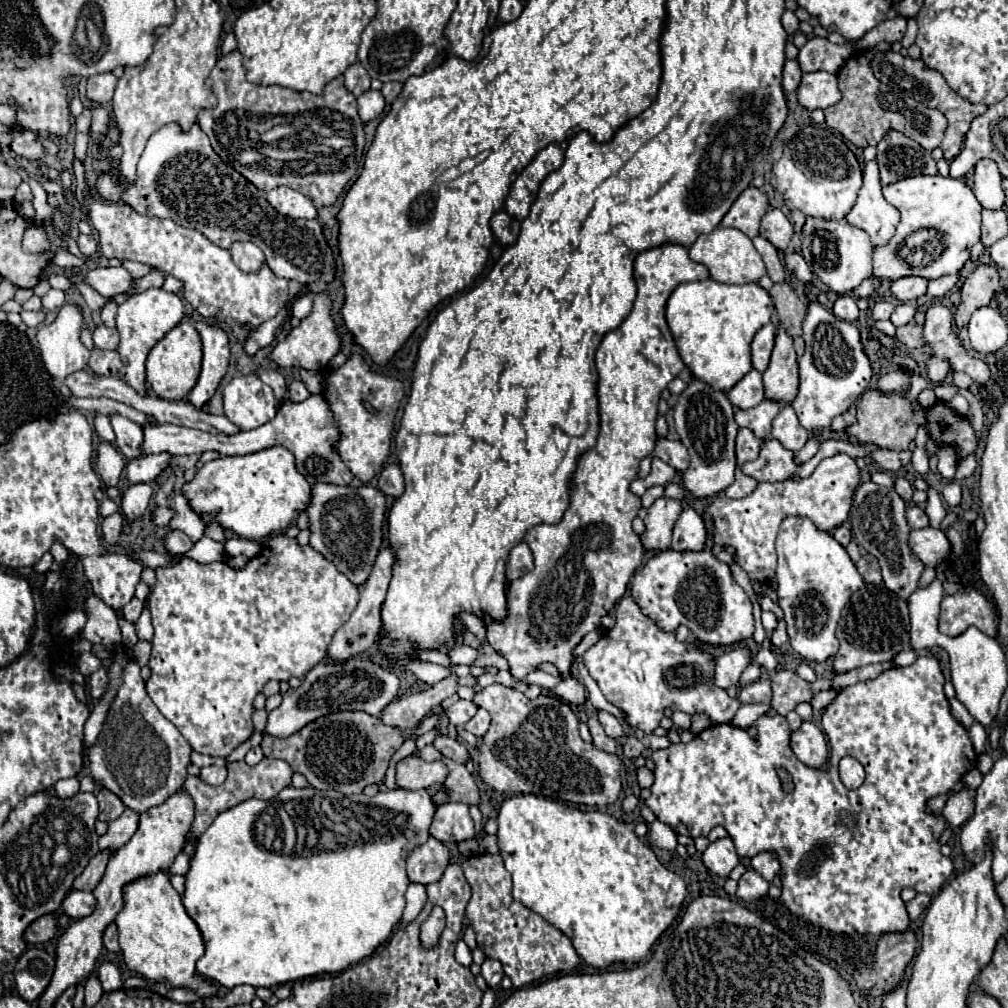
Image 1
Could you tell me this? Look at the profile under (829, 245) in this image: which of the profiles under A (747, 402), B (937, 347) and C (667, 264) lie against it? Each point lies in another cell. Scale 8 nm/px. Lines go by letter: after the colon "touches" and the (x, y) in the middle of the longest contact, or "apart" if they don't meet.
A: apart
B: apart
C: apart

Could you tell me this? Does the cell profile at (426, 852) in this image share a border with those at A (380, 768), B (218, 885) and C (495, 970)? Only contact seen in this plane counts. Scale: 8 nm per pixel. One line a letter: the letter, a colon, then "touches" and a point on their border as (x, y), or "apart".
A: apart
B: touches (408, 856)
C: apart

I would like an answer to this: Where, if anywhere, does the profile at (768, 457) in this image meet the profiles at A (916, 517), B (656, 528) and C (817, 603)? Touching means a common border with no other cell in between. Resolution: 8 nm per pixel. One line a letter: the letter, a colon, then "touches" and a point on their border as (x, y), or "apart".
A: apart
B: apart
C: apart

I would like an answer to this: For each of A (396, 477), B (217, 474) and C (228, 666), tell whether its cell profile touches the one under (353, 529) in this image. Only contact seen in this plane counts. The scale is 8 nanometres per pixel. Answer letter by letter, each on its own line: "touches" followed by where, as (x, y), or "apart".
A: touches (379, 489)
B: touches (309, 499)
C: touches (334, 566)

